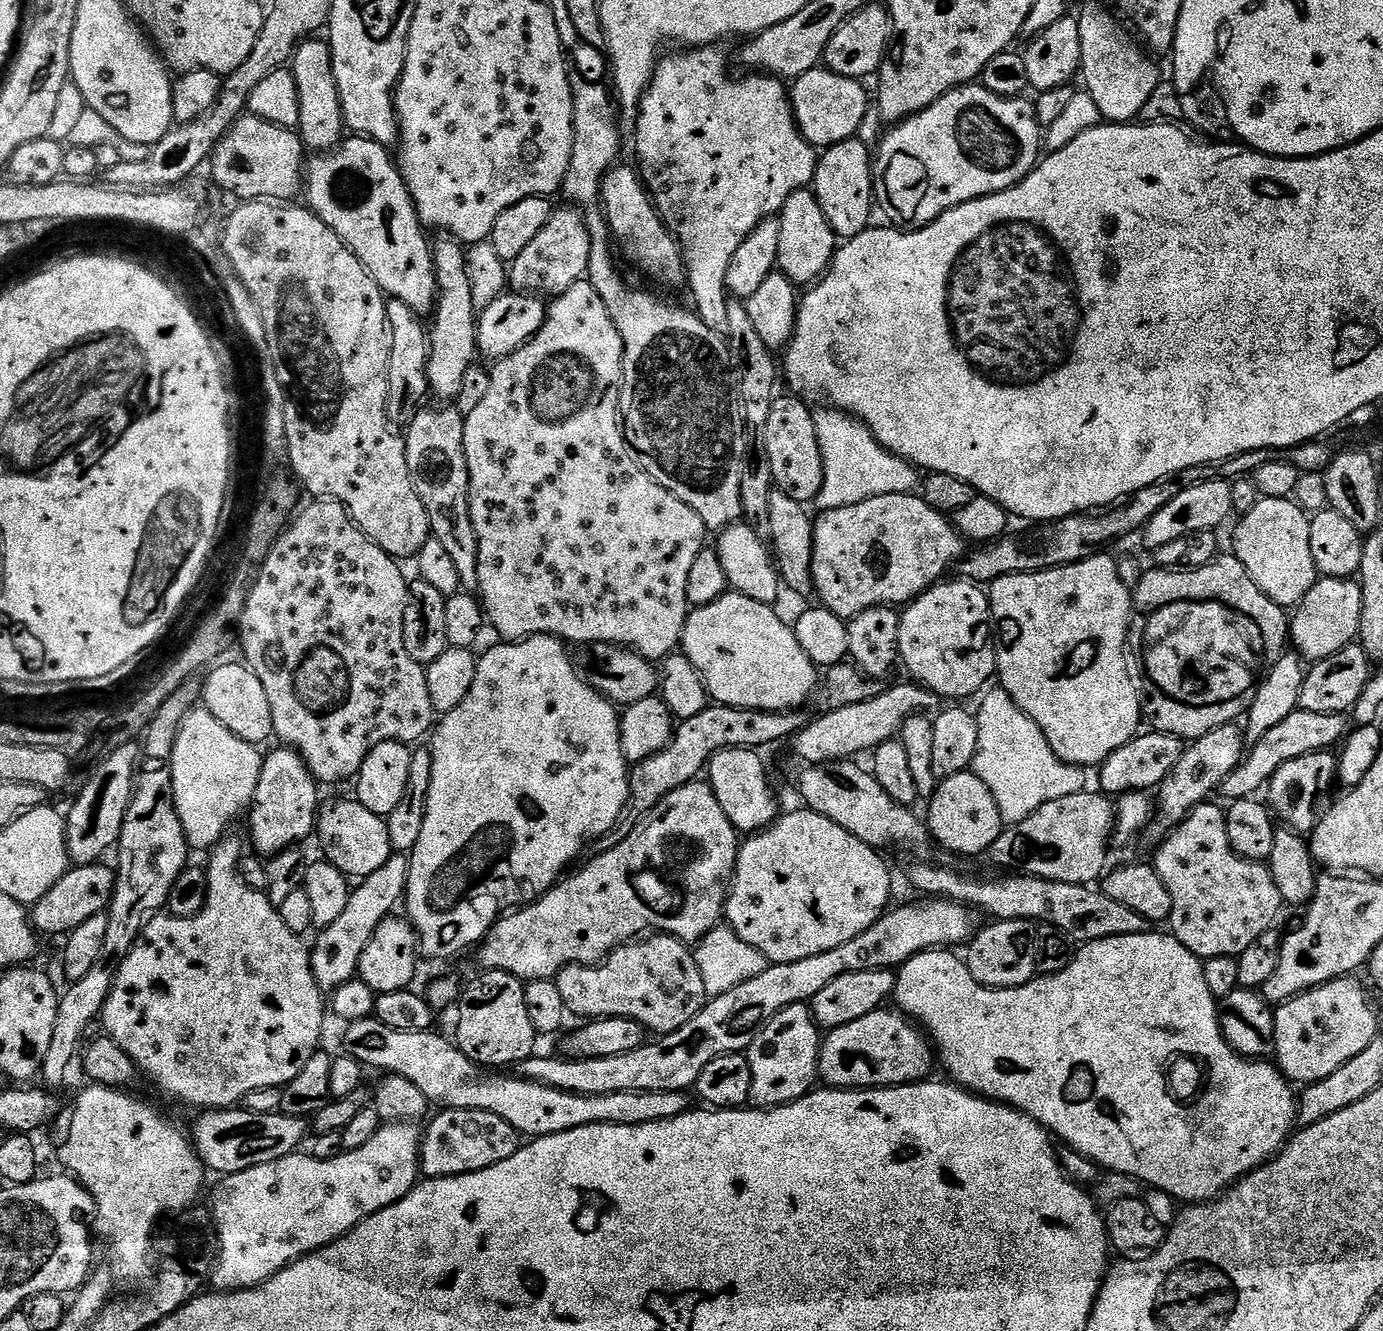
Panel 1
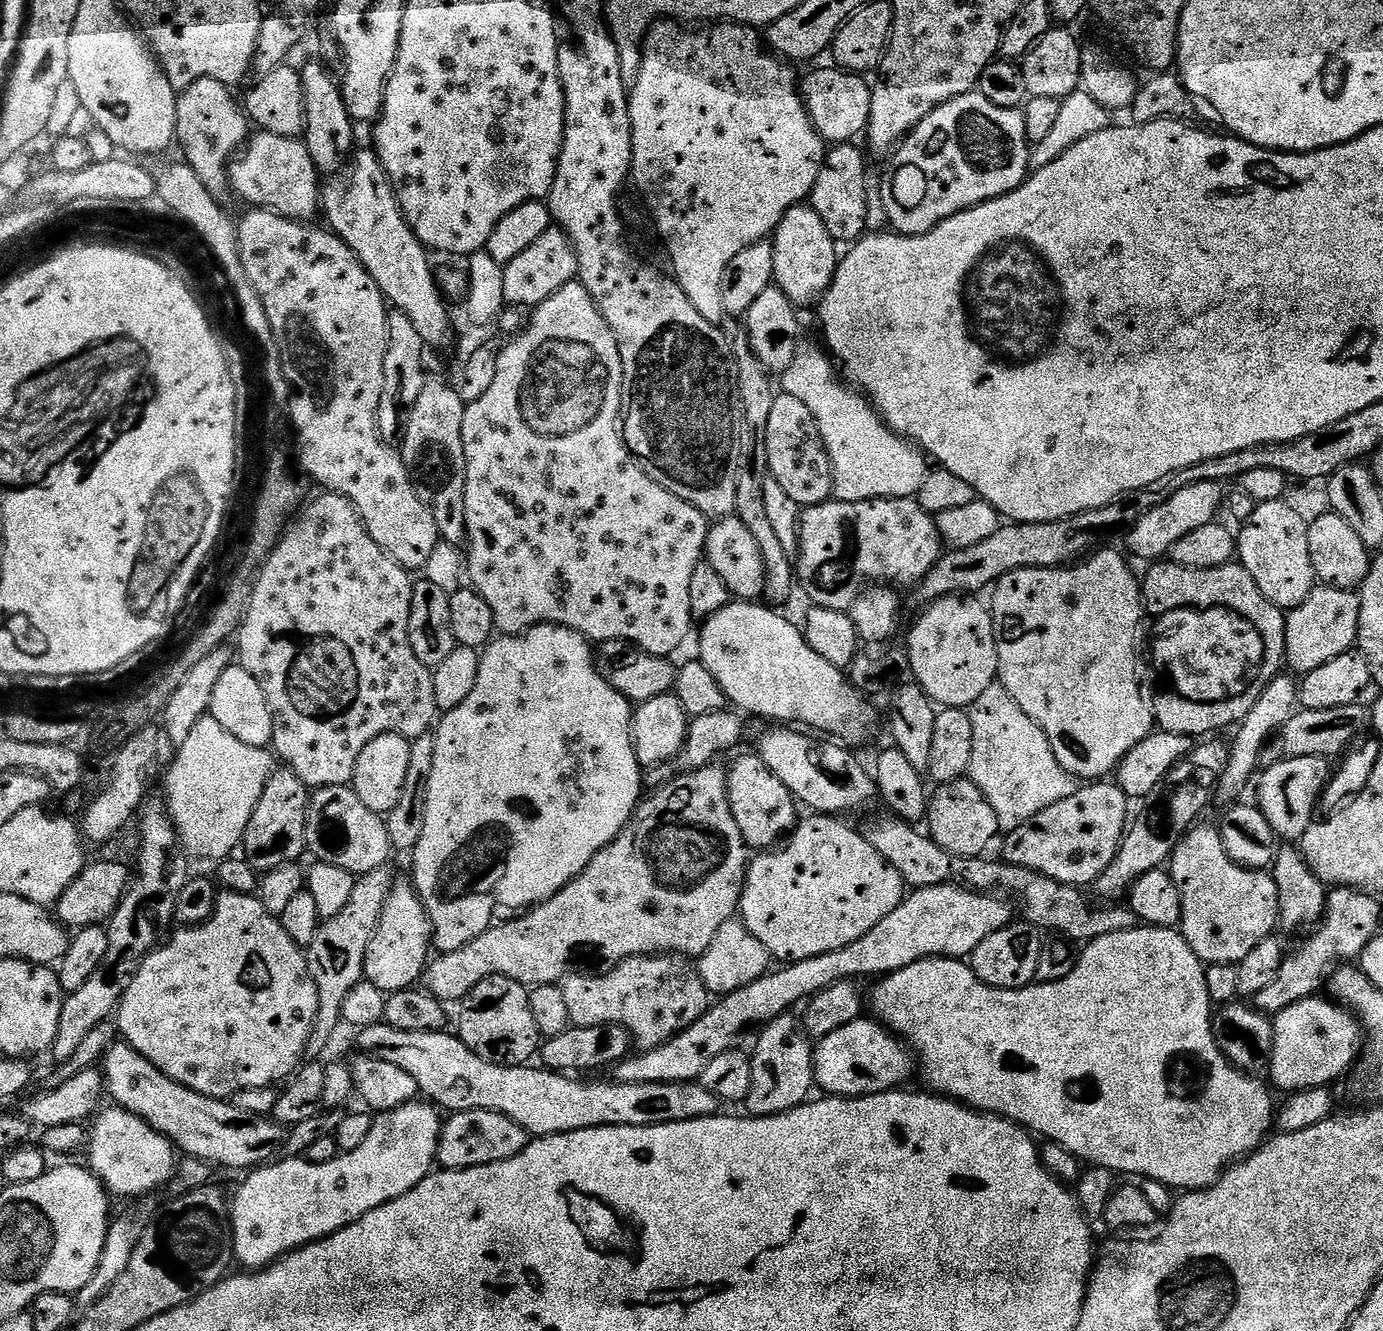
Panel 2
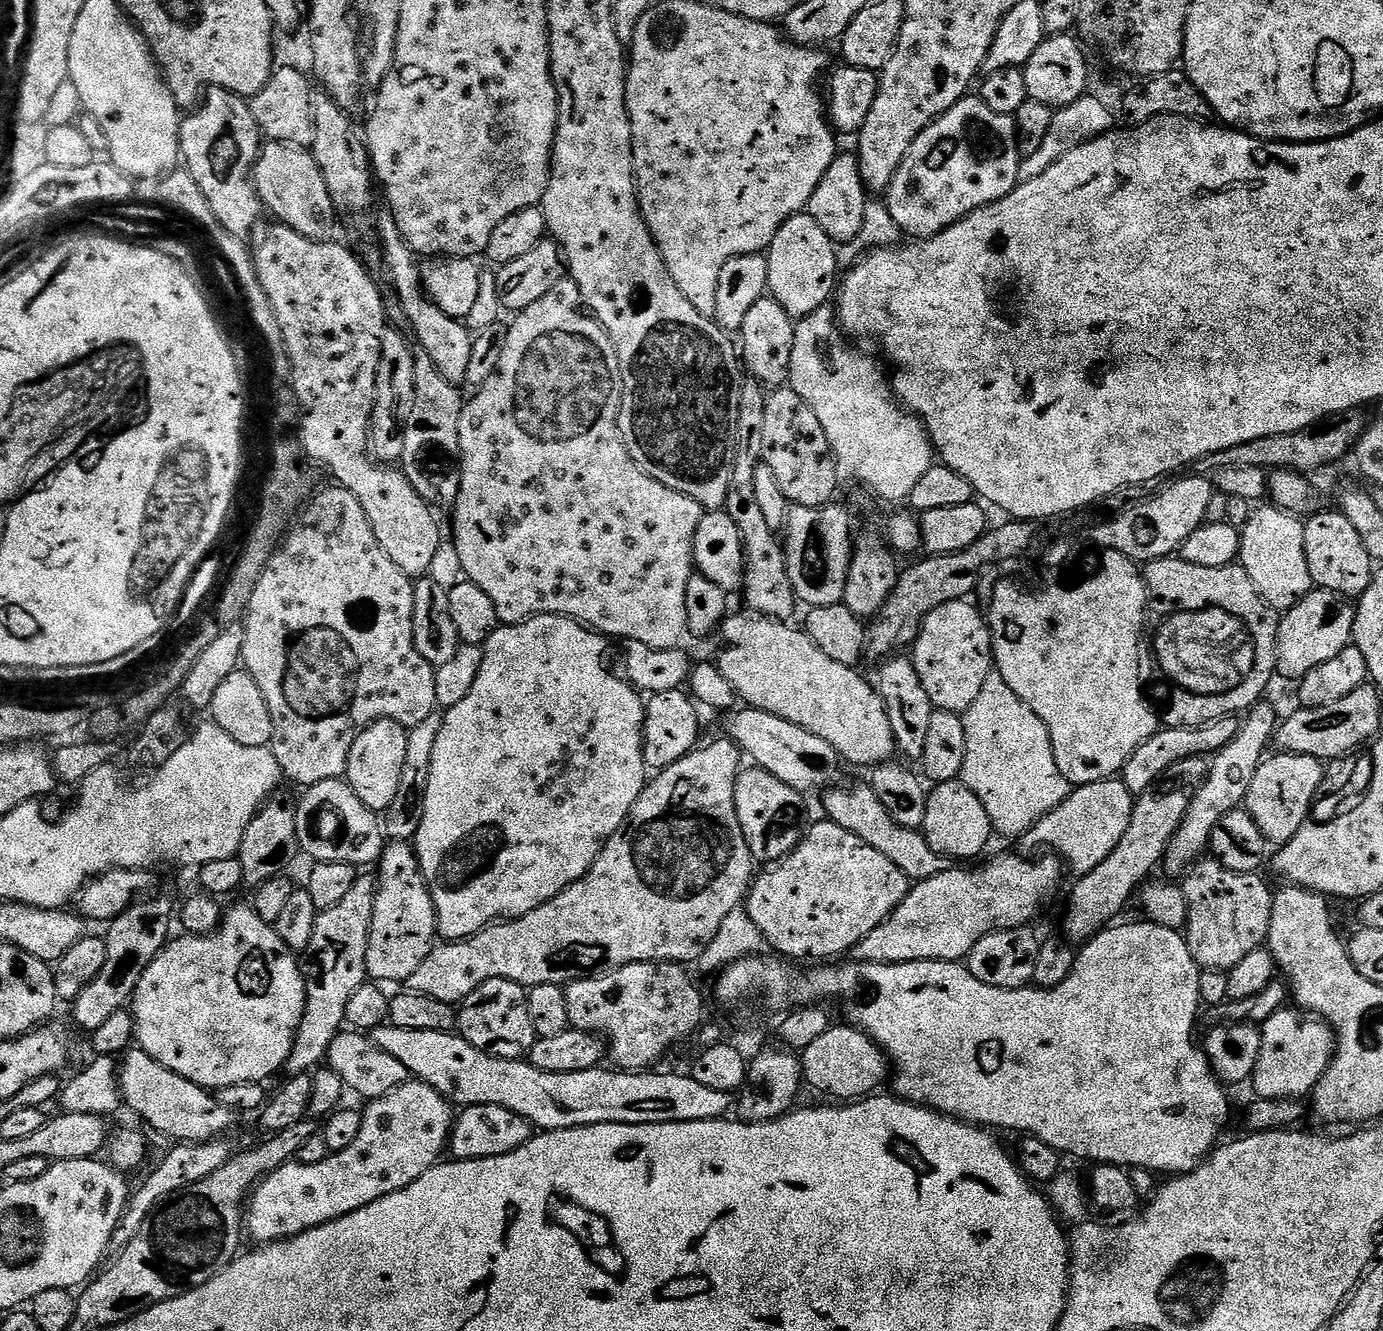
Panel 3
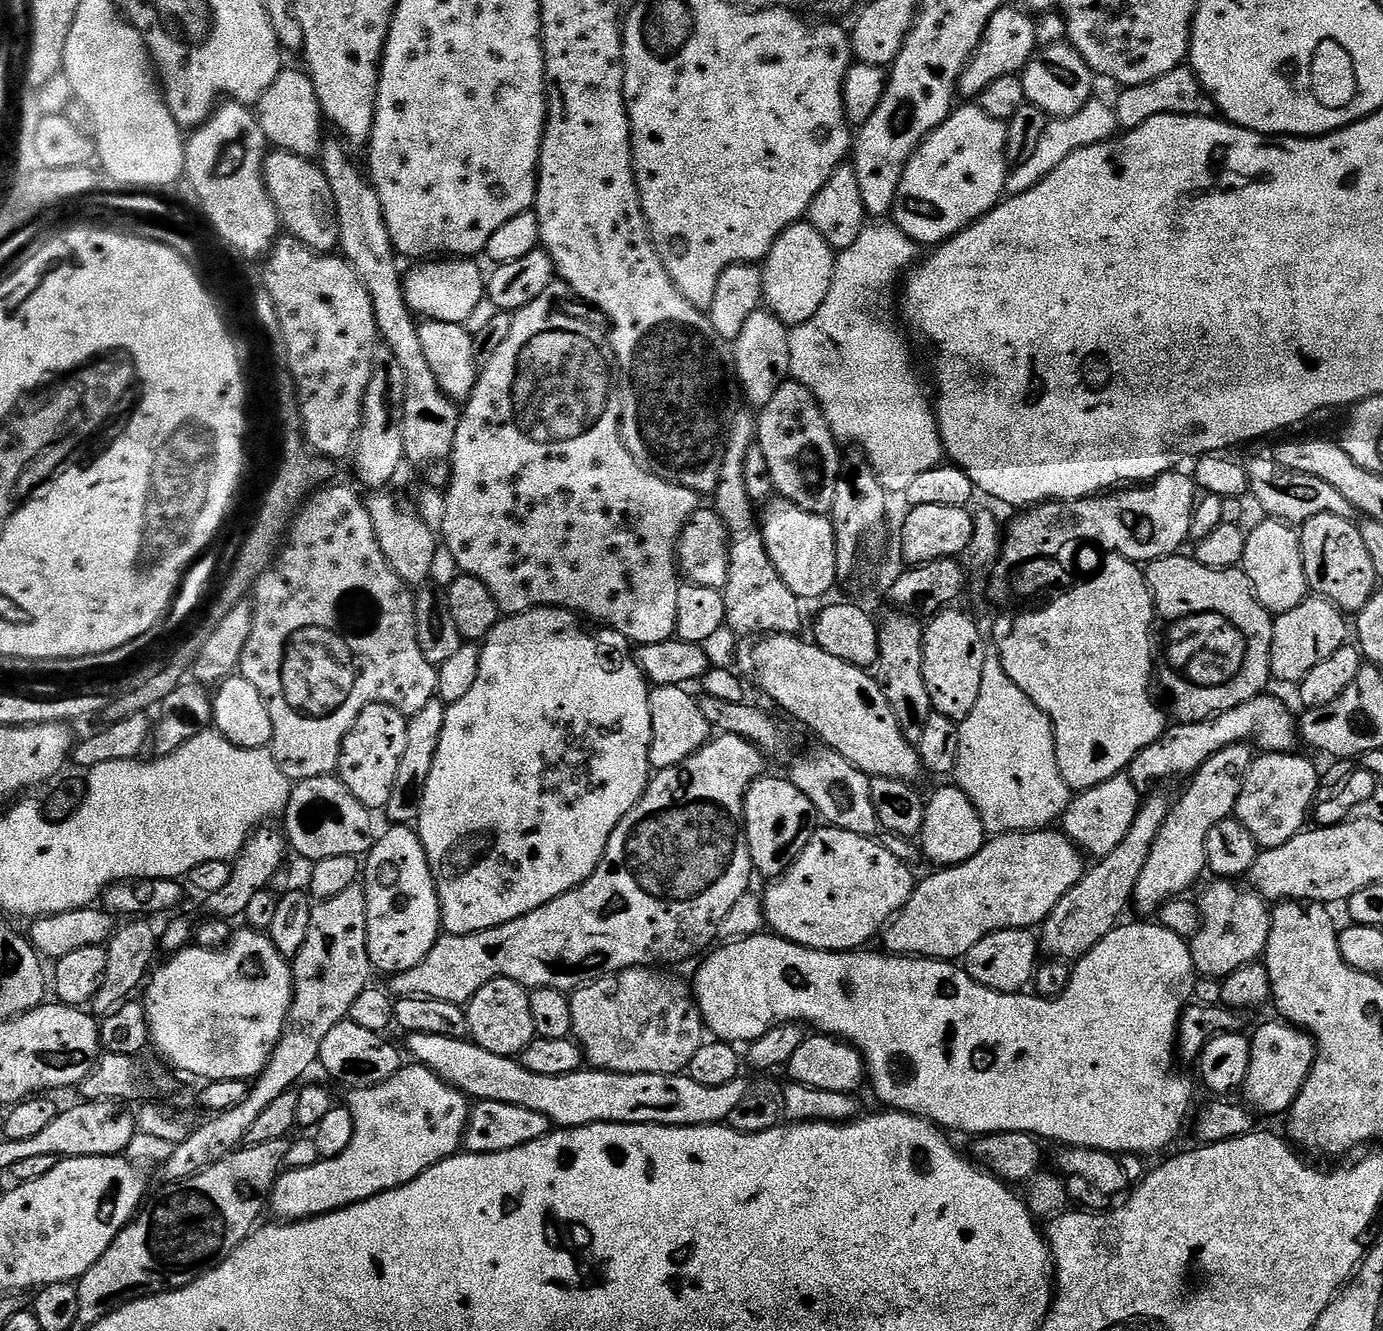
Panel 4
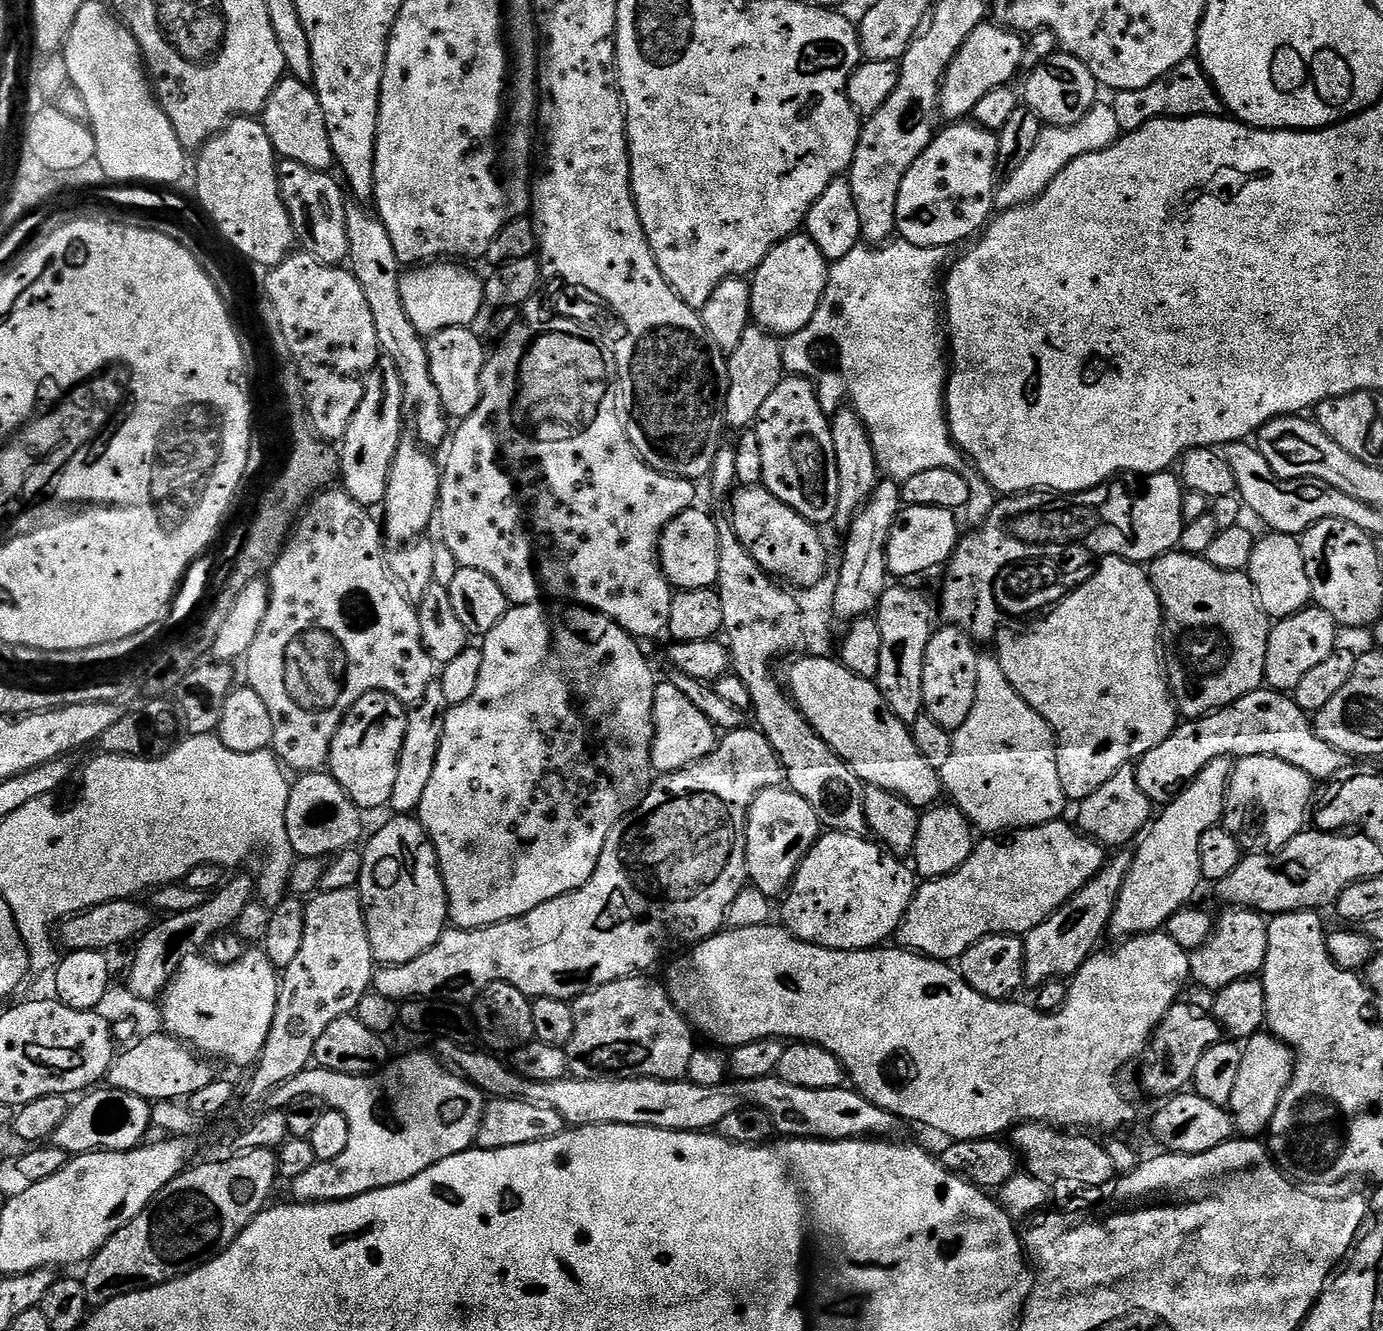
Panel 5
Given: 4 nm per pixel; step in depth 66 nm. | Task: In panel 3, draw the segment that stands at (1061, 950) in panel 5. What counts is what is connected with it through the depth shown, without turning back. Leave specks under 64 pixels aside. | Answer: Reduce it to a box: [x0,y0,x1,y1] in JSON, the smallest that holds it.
[1063,756,1209,942]

